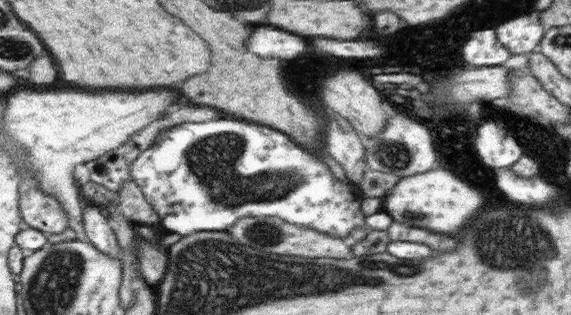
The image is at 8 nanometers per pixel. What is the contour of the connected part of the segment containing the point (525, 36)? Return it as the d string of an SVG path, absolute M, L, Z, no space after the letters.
M518 16L500 23L495 29L498 41L512 55L528 54L537 49L544 37L545 28L538 20Z

